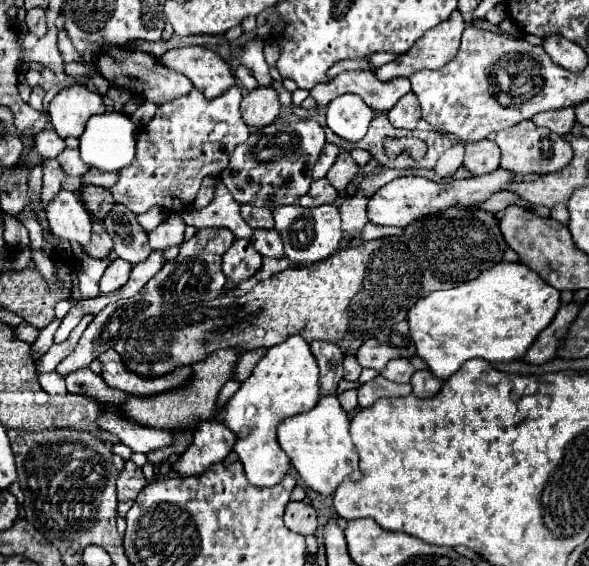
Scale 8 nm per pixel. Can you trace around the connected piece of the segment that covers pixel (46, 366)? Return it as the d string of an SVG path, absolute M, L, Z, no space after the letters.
M83 316L83 320L73 328L71 336L69 336L65 342L51 346L51 348L43 354L43 358L39 360L37 372L53 372L53 370L57 368L57 364L59 364L65 356L69 356L69 352L77 346L77 340L81 338L81 334L85 332L85 328L89 326L91 320L93 320L93 316Z

